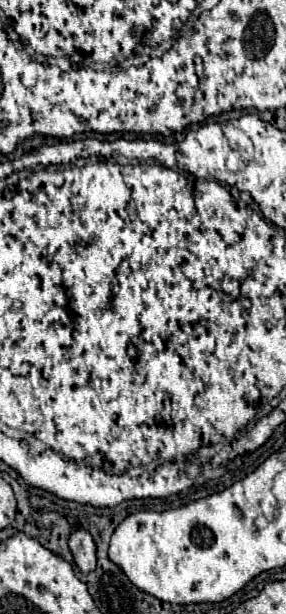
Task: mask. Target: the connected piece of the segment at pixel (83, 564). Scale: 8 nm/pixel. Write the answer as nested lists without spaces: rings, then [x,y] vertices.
[[[83,528],[73,530],[73,534],[69,538],[69,548],[73,552],[73,560],[79,566],[79,570],[83,574],[93,572],[93,568],[97,564],[97,556],[95,556],[95,542],[93,542],[91,534]]]

